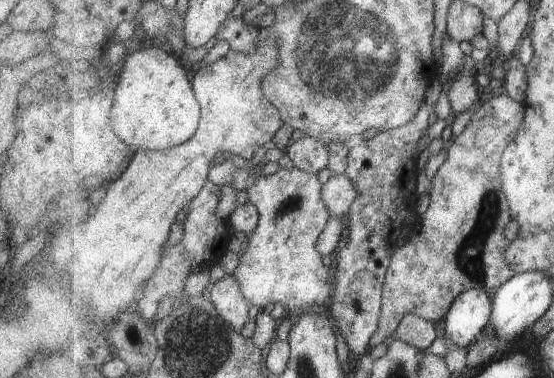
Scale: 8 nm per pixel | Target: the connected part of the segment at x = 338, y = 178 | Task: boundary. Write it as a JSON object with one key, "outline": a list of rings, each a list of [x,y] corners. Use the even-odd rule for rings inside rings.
{"outline":[[[334,174],[324,183],[322,200],[331,216],[346,218],[358,195],[347,174]]]}

